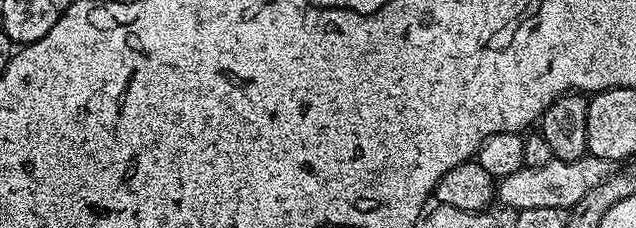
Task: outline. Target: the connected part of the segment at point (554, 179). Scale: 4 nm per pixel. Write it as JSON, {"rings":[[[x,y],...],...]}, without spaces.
{"rings":[[[593,155],[582,156],[573,162],[552,158],[545,166],[523,167],[502,177],[497,184],[497,200],[510,210],[534,210],[557,206],[570,210],[584,198],[587,191],[599,186],[613,173],[612,161]]]}

